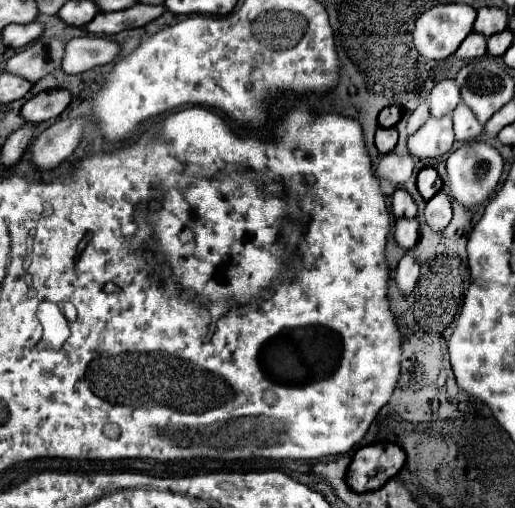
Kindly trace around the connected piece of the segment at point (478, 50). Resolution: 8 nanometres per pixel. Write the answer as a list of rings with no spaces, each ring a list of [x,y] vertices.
[[[471,33],[471,35],[459,45],[459,49],[455,51],[455,57],[457,57],[457,59],[477,59],[477,57],[483,57],[483,55],[487,53],[485,43],[487,43],[485,37],[479,37],[477,33]]]

